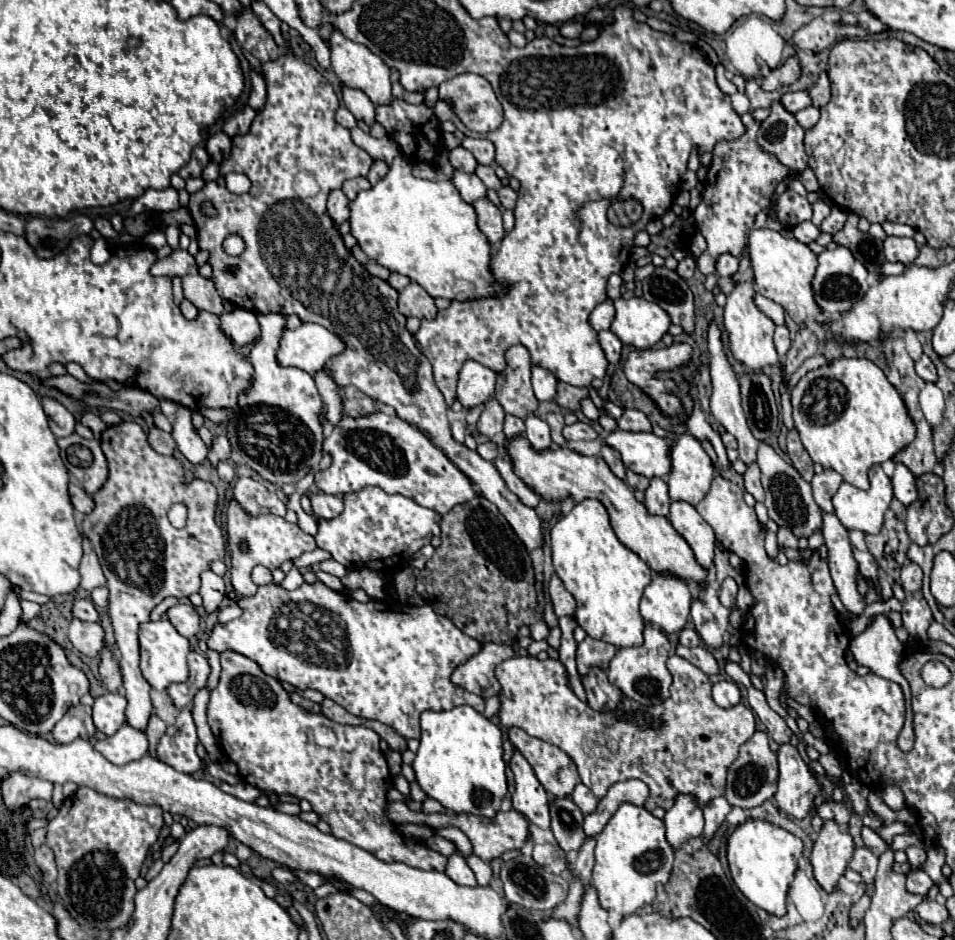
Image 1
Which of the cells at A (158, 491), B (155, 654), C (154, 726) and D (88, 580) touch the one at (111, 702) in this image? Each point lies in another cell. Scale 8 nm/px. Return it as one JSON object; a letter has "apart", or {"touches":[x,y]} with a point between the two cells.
{"A":{"touches":[126,705]},"B":"apart","C":"apart","D":"apart"}

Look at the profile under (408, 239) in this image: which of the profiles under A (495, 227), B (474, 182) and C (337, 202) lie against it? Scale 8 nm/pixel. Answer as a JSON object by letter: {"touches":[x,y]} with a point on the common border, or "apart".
{"A":{"touches":[479,228]},"B":{"touches":[459,193]},"C":{"touches":[348,210]}}

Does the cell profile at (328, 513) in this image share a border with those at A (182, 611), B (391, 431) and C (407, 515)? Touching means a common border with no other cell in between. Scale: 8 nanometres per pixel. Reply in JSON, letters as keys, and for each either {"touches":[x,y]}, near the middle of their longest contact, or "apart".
{"A":"apart","B":{"touches":[328,493]},"C":{"touches":[338,515]}}

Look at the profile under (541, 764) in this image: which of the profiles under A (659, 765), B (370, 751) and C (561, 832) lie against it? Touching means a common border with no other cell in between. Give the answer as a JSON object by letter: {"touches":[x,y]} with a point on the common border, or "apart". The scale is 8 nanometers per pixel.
{"A":{"touches":[550,744]},"B":"apart","C":{"touches":[559,797]}}

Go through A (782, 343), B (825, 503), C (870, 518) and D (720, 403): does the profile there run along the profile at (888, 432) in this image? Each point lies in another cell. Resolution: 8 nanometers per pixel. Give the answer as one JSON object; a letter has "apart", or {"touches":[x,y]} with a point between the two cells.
{"A":"apart","B":{"touches":[835,471]},"C":{"touches":[867,477]},"D":"apart"}

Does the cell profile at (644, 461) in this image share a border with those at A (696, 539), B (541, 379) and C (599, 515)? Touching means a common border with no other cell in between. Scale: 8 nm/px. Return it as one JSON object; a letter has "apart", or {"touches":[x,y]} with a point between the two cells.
{"A":"apart","B":"apart","C":"apart"}

